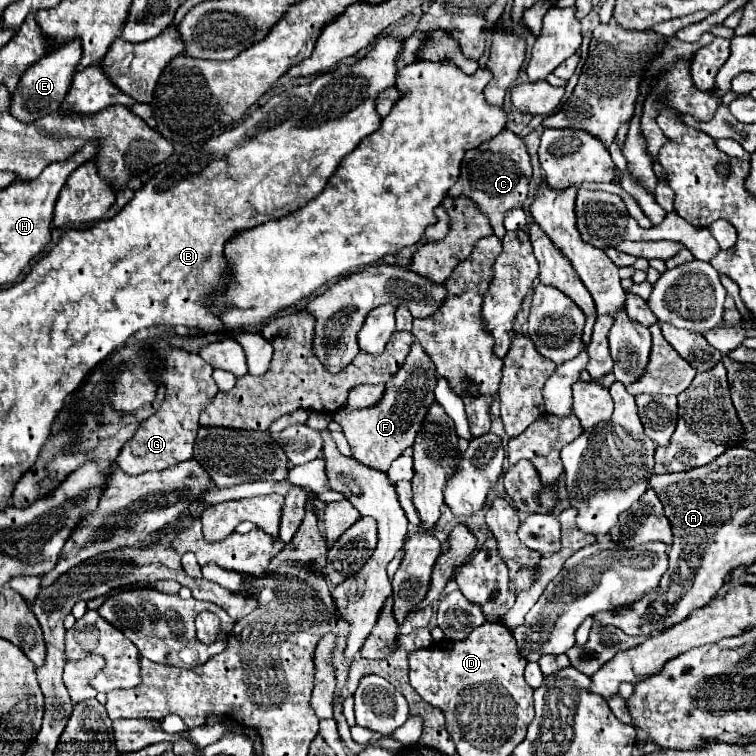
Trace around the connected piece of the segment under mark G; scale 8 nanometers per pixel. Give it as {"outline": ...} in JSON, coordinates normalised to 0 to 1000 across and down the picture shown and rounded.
{"outline":[[[218,460],[210,466],[210,471],[218,476],[216,489],[216,508],[221,511],[218,532],[202,550],[187,558],[181,574],[173,579],[171,587],[163,590],[160,601],[155,603],[155,616],[173,630],[202,622],[218,622],[242,608],[253,608],[266,542],[271,542],[287,521],[287,508],[279,500],[282,487],[271,481],[263,468],[253,468],[239,460]]]}

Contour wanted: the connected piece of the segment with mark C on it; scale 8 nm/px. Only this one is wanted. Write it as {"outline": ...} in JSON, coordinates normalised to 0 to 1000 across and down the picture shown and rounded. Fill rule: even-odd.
{"outline":[[[665,172],[652,185],[639,188],[636,193],[615,201],[607,238],[591,254],[591,262],[607,262],[607,259],[623,262],[631,278],[647,288],[652,310],[665,315],[668,312],[665,286],[673,275],[692,272],[697,262],[700,238],[702,238],[702,214],[700,214],[700,204],[694,198],[692,183],[687,183],[676,172]]]}

